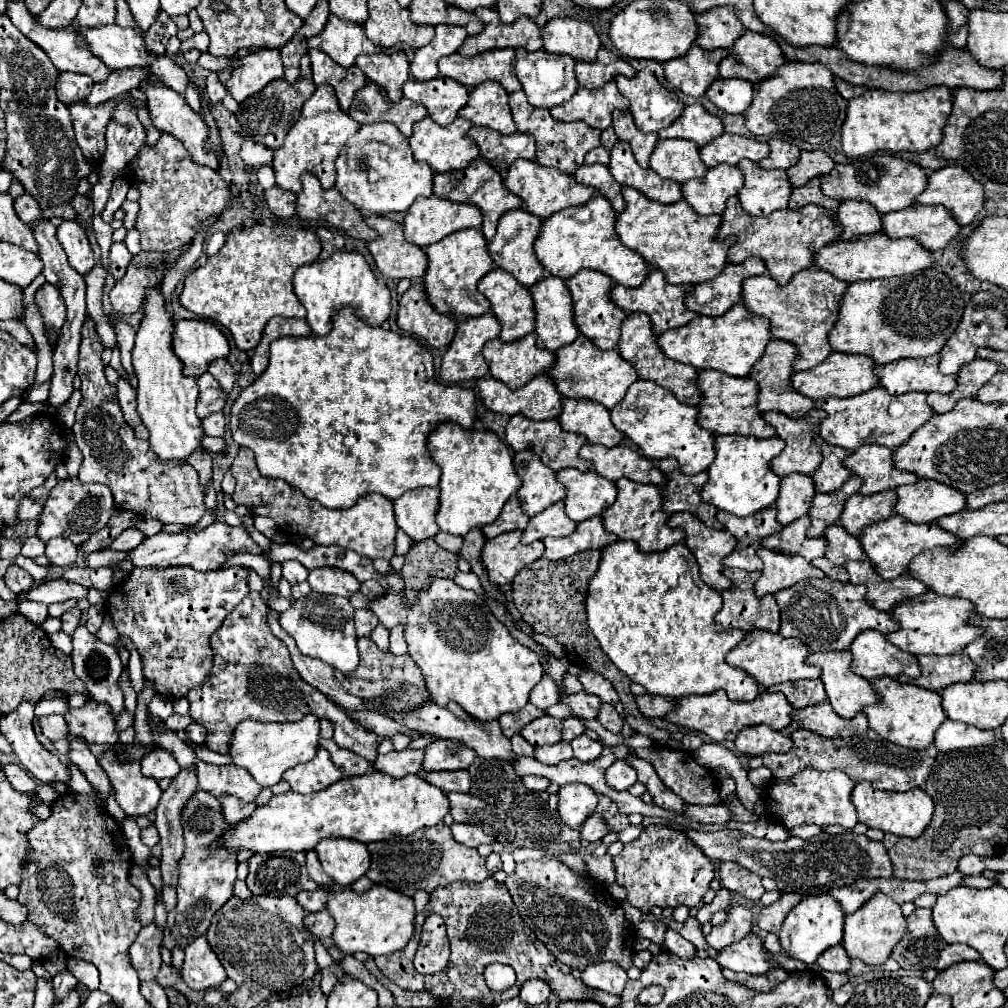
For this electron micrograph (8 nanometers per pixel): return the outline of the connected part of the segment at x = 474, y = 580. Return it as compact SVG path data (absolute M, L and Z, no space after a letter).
M468 571L468 573L458 573L458 575L454 577L454 581L460 583L462 587L466 587L466 589L474 589L474 591L478 591L478 593L484 593L478 577L476 577L472 571Z

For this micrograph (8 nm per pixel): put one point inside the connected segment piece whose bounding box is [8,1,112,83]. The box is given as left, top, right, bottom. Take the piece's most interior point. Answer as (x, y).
(65, 51)

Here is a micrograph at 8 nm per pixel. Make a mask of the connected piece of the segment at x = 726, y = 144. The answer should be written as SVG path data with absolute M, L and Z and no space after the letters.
M724 133L700 149L700 159L706 167L716 167L720 163L738 165L744 157L750 161L762 161L768 153L770 149L766 141Z

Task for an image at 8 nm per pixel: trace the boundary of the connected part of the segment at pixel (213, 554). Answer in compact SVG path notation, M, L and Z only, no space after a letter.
M214 521L210 527L198 531L198 533L156 533L152 537L146 537L136 549L128 551L126 559L134 565L134 567L142 567L142 569L164 569L164 567L178 567L178 565L188 565L196 571L208 571L208 569L218 569L220 563L224 563L228 557L232 557L232 553L252 553L252 555L260 555L260 547L256 545L256 541L248 535L246 529L242 527L230 527L224 521Z

